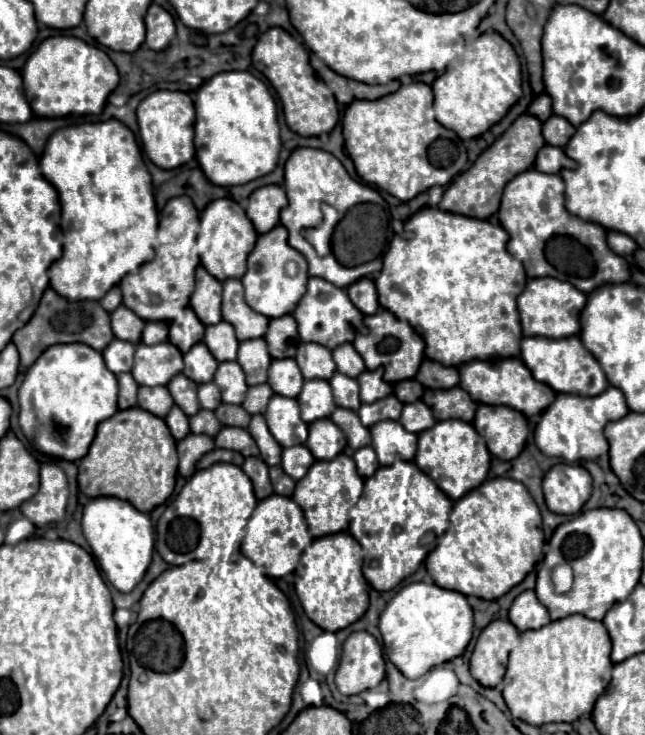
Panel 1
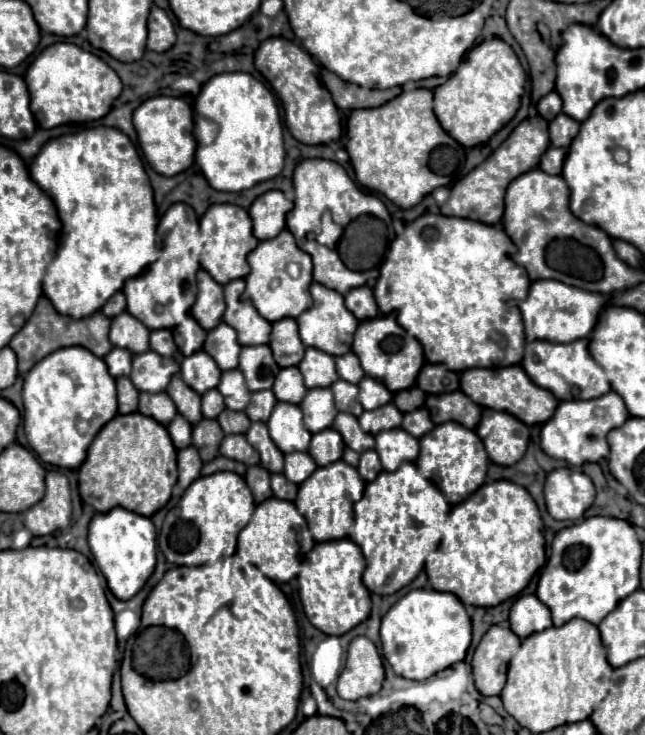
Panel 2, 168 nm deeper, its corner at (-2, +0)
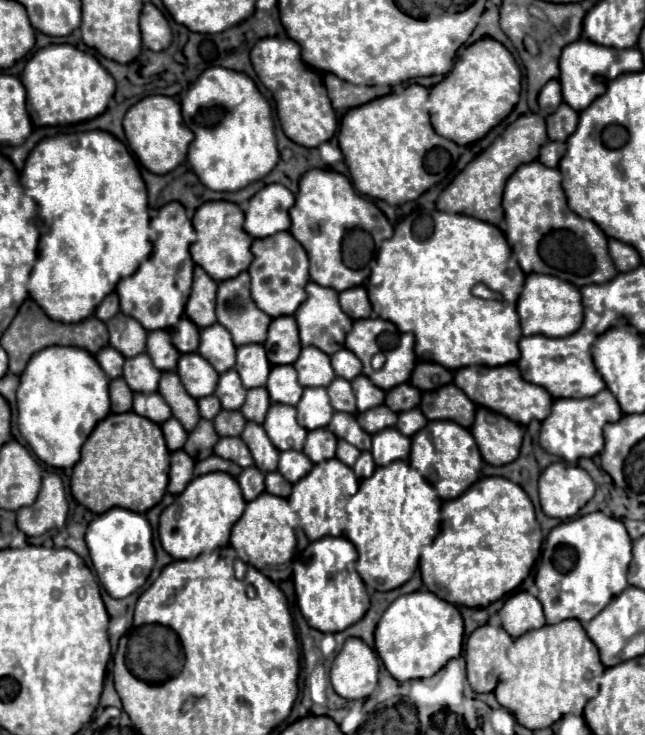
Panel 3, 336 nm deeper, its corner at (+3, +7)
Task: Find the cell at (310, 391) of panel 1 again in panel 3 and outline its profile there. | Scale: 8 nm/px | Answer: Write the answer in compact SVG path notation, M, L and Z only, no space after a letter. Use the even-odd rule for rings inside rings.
M306 388L296 410L298 420L306 430L326 428L334 414L334 408L328 400L328 392L324 388Z

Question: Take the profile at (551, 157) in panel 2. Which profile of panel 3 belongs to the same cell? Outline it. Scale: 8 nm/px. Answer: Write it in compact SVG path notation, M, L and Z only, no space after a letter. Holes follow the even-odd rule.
M548 142L540 150L540 158L538 160L544 166L548 166L548 168L556 168L558 162L560 162L560 158L564 156L564 152L566 152L566 144L564 142Z

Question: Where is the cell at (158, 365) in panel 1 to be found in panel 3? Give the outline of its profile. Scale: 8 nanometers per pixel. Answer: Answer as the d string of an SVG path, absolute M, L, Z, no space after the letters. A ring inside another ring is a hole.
M144 352L134 358L126 358L124 364L124 380L132 388L132 392L156 392L160 370L154 368L150 356Z

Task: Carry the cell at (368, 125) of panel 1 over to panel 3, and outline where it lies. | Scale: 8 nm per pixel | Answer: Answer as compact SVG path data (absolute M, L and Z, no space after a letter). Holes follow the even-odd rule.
M412 84L398 94L376 98L344 114L338 142L354 188L360 194L384 200L392 206L402 206L446 178L446 170L452 164L450 148L458 154L458 146L434 132L426 100L428 90L420 84Z

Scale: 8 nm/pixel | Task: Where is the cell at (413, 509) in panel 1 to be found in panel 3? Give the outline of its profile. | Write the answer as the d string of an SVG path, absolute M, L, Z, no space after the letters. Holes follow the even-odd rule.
M392 462L388 466L376 468L376 472L360 482L358 492L350 498L346 510L348 510L348 528L346 538L356 546L358 550L358 574L366 582L366 586L372 586L379 592L387 592L400 588L412 578L414 571L420 571L420 558L424 554L430 554L434 540L438 538L442 528L442 504L448 500L442 500L436 496L436 490L432 484L428 484L422 474L412 468L408 462Z

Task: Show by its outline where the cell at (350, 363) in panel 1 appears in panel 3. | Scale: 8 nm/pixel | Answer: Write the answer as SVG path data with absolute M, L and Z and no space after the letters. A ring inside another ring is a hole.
M342 348L336 354L332 354L330 360L332 360L332 368L334 368L336 376L340 376L344 380L352 380L362 372L360 360L356 360L356 356L352 352L348 352L346 348Z

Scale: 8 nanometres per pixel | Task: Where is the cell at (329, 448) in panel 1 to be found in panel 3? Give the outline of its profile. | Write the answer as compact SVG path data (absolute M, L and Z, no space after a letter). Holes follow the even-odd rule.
M326 428L310 430L308 432L308 438L304 442L304 454L314 464L318 464L318 462L324 462L324 460L334 458L336 444L338 444L338 438L330 430L326 430Z

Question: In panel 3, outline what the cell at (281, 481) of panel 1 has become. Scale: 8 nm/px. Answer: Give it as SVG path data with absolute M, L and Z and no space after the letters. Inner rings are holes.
M270 472L266 474L266 490L274 496L282 496L282 498L288 498L290 492L292 492L292 484L278 472Z

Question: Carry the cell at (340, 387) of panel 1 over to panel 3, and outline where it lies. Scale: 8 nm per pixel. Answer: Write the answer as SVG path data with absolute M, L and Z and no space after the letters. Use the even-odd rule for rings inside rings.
M336 378L326 390L328 390L328 396L330 396L334 410L350 412L350 414L358 412L356 410L356 398L354 398L354 392L352 392L352 386L350 386L348 380Z

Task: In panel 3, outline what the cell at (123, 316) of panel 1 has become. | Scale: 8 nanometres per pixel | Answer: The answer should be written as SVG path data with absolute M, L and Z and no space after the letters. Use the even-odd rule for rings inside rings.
M122 312L116 314L112 320L106 322L110 332L110 346L116 348L122 356L138 356L146 348L146 330L140 322L124 316Z

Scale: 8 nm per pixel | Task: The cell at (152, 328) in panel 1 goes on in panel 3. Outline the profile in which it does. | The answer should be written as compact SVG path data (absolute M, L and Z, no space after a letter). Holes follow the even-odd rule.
M166 330L148 332L146 352L148 352L148 356L152 356L152 362L162 372L174 372L176 370L176 360L180 356L180 352L176 352L176 348L170 340L170 334Z

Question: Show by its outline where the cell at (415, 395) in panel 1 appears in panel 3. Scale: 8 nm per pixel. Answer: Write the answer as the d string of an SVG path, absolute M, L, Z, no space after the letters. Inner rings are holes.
M398 384L396 388L386 392L386 402L392 412L406 412L420 404L420 390L412 384Z

